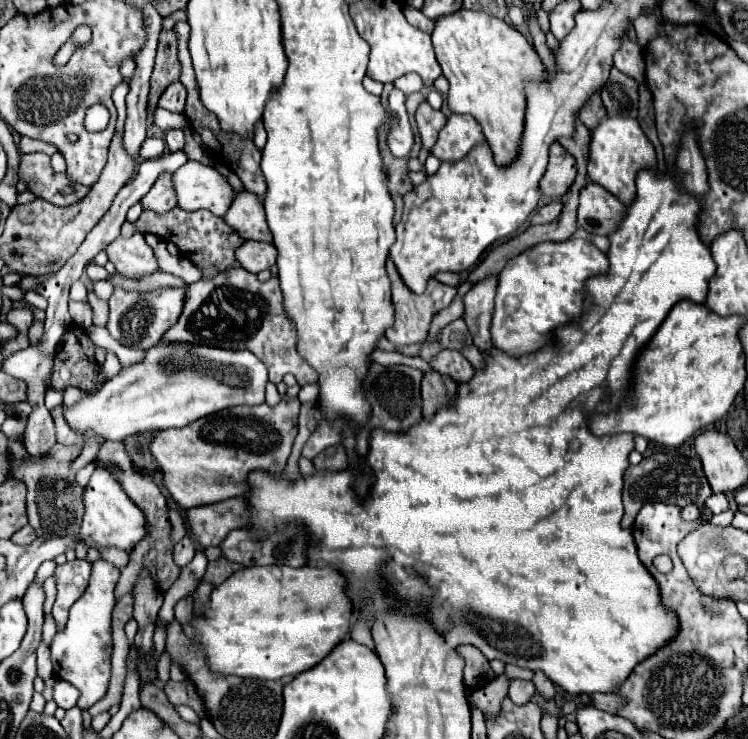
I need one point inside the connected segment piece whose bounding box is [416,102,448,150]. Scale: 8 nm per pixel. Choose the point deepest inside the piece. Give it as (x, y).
(430, 122)

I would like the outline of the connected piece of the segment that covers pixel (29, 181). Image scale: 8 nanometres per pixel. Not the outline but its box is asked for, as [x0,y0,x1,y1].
[18,154,88,206]

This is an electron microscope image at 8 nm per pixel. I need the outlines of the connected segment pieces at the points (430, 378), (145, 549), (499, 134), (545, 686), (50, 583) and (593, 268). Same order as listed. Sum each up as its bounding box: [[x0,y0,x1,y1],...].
[[420,370,456,418],[94,442,180,598],[432,10,546,166],[532,670,554,698],[44,578,56,616],[492,240,608,356]]

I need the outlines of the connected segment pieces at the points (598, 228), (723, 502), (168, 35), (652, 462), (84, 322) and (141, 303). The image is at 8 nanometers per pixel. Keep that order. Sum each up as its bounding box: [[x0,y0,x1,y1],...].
[[578,182,626,236],[705,494,728,514],[148,30,180,110],[621,452,712,528],[68,300,92,328],[108,286,188,350]]

